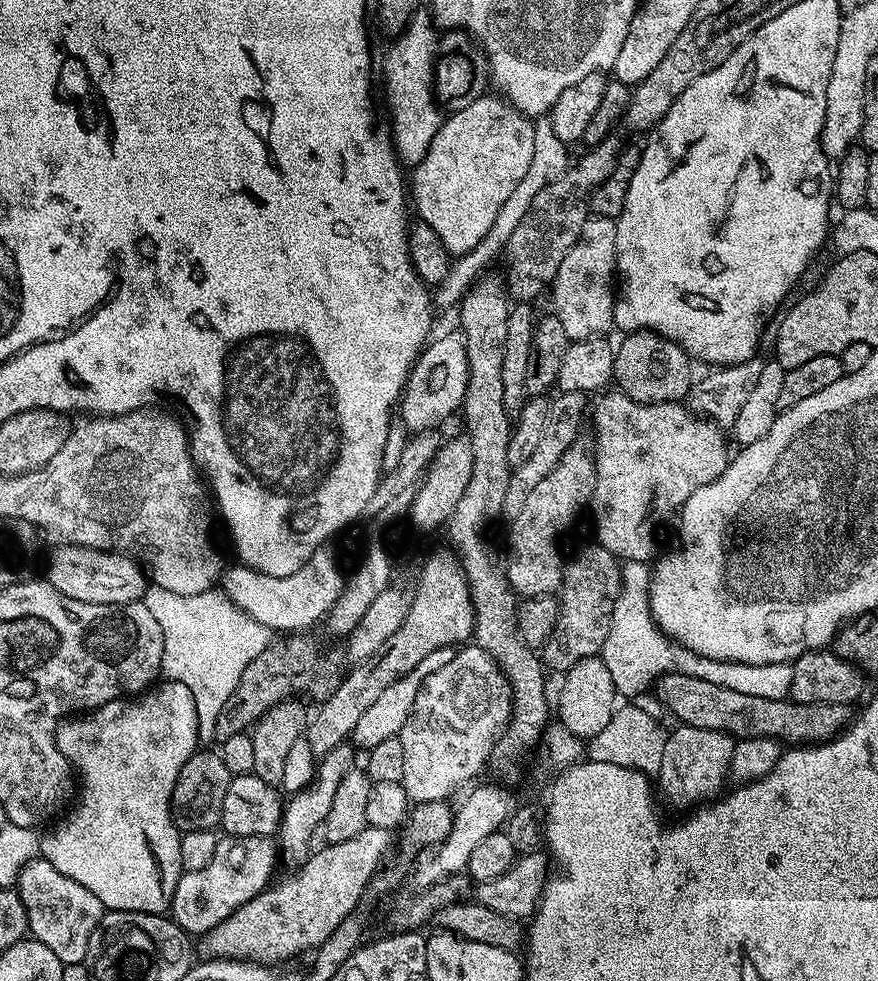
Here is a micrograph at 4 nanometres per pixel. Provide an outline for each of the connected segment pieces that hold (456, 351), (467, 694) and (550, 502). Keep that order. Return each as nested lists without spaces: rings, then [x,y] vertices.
[[[456,330],[446,333],[445,336],[438,336],[429,339],[424,351],[412,365],[408,381],[404,383],[404,390],[398,401],[399,423],[401,420],[412,434],[439,429],[439,424],[443,420],[448,420],[455,412],[457,415],[461,411],[464,402],[468,381],[468,359],[464,337]]]
[[[464,646],[457,651],[454,658],[450,658],[450,662],[446,662],[446,666],[442,666],[440,672],[432,672],[424,679],[422,690],[418,694],[418,698],[414,702],[414,706],[410,710],[410,718],[406,718],[406,726],[402,726],[400,731],[400,741],[402,742],[402,755],[406,758],[402,766],[402,783],[409,801],[413,805],[430,803],[435,800],[447,801],[450,796],[454,795],[463,784],[471,785],[476,775],[484,768],[487,760],[491,761],[494,756],[494,749],[497,740],[503,735],[505,727],[507,727],[508,719],[512,716],[512,688],[508,686],[508,680],[504,677],[504,671],[492,661],[492,656],[486,650],[482,650],[479,646]]]
[[[575,442],[566,450],[560,458],[554,470],[530,490],[526,502],[511,517],[512,525],[508,528],[508,560],[504,564],[504,572],[508,575],[508,581],[512,591],[517,597],[547,596],[559,589],[564,579],[565,557],[560,557],[560,535],[572,524],[572,519],[580,512],[580,507],[587,505],[592,499],[592,491],[596,485],[596,461],[593,453],[582,442]]]

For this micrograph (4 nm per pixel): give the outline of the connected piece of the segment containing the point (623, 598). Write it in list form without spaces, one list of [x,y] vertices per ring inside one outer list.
[[[623,561],[620,573],[620,597],[614,606],[614,614],[610,622],[610,634],[606,634],[606,642],[602,646],[600,656],[613,675],[617,693],[624,698],[636,698],[640,691],[653,678],[659,678],[665,672],[681,672],[702,678],[702,682],[714,682],[714,686],[730,686],[730,690],[738,690],[738,694],[755,694],[757,698],[783,700],[792,690],[792,665],[787,664],[730,664],[727,660],[711,660],[705,656],[697,656],[689,648],[685,648],[665,636],[652,619],[648,588],[652,584],[648,564]]]

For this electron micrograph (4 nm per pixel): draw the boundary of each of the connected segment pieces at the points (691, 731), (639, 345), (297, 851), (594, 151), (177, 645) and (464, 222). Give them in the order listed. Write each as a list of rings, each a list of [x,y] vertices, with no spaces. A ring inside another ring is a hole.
[[[680,724],[676,729],[671,729],[665,738],[658,771],[659,795],[664,795],[674,807],[683,810],[711,801],[721,791],[719,788],[723,786],[724,779],[729,779],[735,746],[736,740],[727,732],[706,730],[689,724]]]
[[[647,330],[627,333],[623,339],[620,348],[618,344],[615,349],[612,375],[615,387],[625,396],[639,404],[675,404],[683,401],[692,391],[693,361],[673,340]]]
[[[351,743],[339,744],[334,750],[330,750],[320,761],[316,770],[316,777],[307,788],[295,793],[292,801],[284,804],[284,813],[280,819],[280,831],[278,833],[278,852],[291,867],[296,870],[301,864],[307,862],[308,857],[314,851],[312,839],[321,831],[324,819],[330,814],[330,806],[334,803],[334,794],[338,791],[338,782],[346,778],[348,772],[353,771],[352,752],[354,748]]]
[[[616,138],[591,145],[587,149],[588,153],[577,164],[575,161],[568,171],[562,174],[562,178],[558,178],[558,182],[550,182],[550,186],[546,186],[546,190],[541,190],[538,198],[530,202],[526,218],[518,222],[502,253],[502,261],[504,260],[505,266],[508,267],[506,291],[513,301],[535,301],[535,296],[551,285],[558,274],[558,266],[562,266],[562,258],[570,254],[570,246],[578,242],[578,234],[582,234],[582,226],[588,221],[589,197],[593,189],[610,178],[621,149],[622,144],[616,141]]]
[[[151,585],[144,592],[143,604],[153,614],[163,632],[161,671],[167,679],[189,687],[198,710],[200,740],[212,740],[216,734],[218,713],[236,692],[242,672],[268,648],[272,630],[250,618],[228,596],[218,590],[202,594],[173,594]]]
[[[485,94],[469,99],[466,110],[449,115],[441,123],[438,134],[434,134],[434,142],[430,142],[426,158],[411,169],[412,176],[410,172],[410,200],[415,211],[416,208],[420,211],[419,219],[432,227],[434,234],[442,240],[442,246],[446,246],[453,257],[465,256],[478,246],[478,242],[482,242],[498,210],[502,210],[514,186],[522,182],[526,169],[530,167],[530,157],[534,154],[533,121],[512,107],[507,99],[496,96]]]

